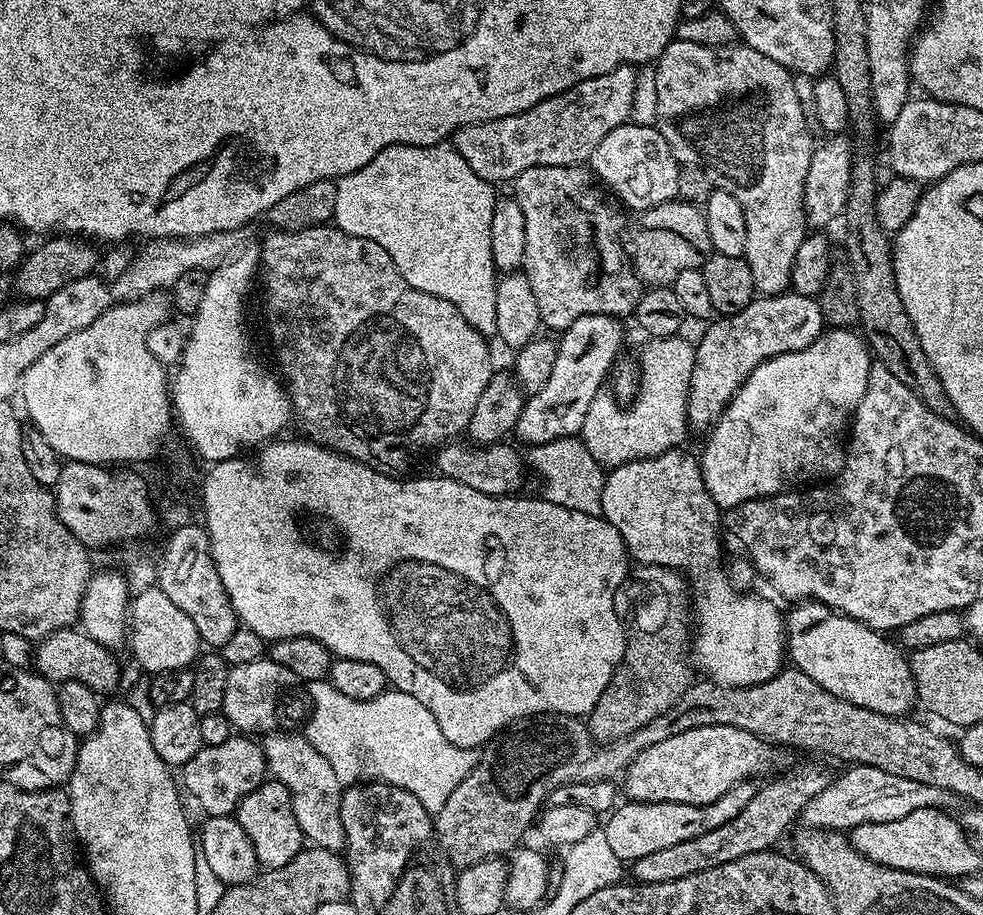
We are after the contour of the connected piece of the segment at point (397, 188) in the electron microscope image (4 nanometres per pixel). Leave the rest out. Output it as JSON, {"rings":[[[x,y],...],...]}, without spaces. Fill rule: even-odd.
{"rings":[[[441,142],[425,148],[409,144],[391,144],[383,148],[377,156],[370,158],[370,162],[366,162],[366,166],[354,170],[354,174],[346,174],[336,180],[332,220],[335,227],[341,228],[346,234],[354,234],[358,238],[370,238],[370,242],[378,242],[378,246],[382,246],[386,250],[386,254],[390,254],[390,258],[394,258],[394,266],[398,266],[402,278],[406,278],[406,282],[410,282],[410,286],[450,302],[462,314],[462,318],[466,318],[466,322],[470,322],[470,326],[474,326],[474,330],[478,330],[486,338],[492,338],[496,336],[495,290],[498,281],[498,272],[492,266],[492,251],[490,250],[490,221],[494,219],[494,206],[498,199],[498,193],[492,188],[495,187],[489,181],[478,178],[478,174],[474,174],[474,170],[470,170],[470,166],[466,166],[466,158],[462,158],[462,154],[458,154],[458,150],[453,148],[451,143]]]}

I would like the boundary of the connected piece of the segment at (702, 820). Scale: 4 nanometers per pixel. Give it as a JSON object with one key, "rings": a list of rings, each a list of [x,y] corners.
{"rings":[[[745,782],[726,790],[720,798],[709,804],[679,804],[678,802],[654,802],[638,804],[624,802],[624,805],[613,811],[602,824],[610,845],[617,858],[623,862],[631,862],[657,850],[674,846],[677,842],[686,842],[690,838],[698,838],[698,834],[706,834],[706,830],[714,830],[718,826],[726,826],[730,818],[736,817],[746,807],[746,802],[754,798],[757,785]]]}

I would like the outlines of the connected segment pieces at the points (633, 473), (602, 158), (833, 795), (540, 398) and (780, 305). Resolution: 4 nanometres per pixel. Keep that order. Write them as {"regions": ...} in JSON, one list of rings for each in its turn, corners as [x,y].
{"regions":[[[[672,448],[654,458],[635,460],[611,469],[604,477],[600,515],[612,523],[618,534],[622,534],[624,547],[637,565],[671,568],[673,572],[683,574],[687,583],[688,580],[692,583],[692,588],[696,591],[696,616],[694,612],[690,660],[695,671],[715,684],[745,688],[769,680],[782,671],[786,660],[785,617],[770,601],[763,600],[760,596],[751,596],[751,591],[737,588],[725,565],[724,568],[720,565],[722,509],[706,490],[699,459],[693,453],[691,456],[684,451]]],[[[629,122],[610,130],[610,134],[594,146],[590,168],[601,185],[625,209],[643,210],[677,199],[680,165],[672,157],[670,146],[666,138],[662,138],[660,129],[651,124]]],[[[857,764],[847,770],[849,772],[837,775],[830,782],[830,786],[822,790],[822,794],[806,802],[806,806],[799,814],[803,827],[850,830],[866,822],[892,822],[923,808],[952,810],[958,803],[958,797],[950,790],[942,790],[938,786],[926,786],[922,782],[910,782],[910,778],[898,778],[898,774],[886,774],[886,770],[878,770],[869,764]]],[[[586,314],[563,329],[564,337],[559,337],[556,345],[554,370],[546,386],[525,399],[515,439],[520,439],[524,446],[535,446],[567,436],[579,437],[582,422],[586,422],[586,410],[590,410],[590,402],[605,387],[604,379],[624,344],[624,328],[620,324],[623,323],[614,316]]],[[[789,290],[780,296],[757,295],[756,299],[750,302],[750,306],[746,306],[746,310],[738,310],[738,314],[733,316],[720,316],[713,319],[705,328],[708,329],[705,330],[700,344],[698,340],[695,345],[696,361],[692,371],[692,386],[698,386],[698,378],[702,378],[702,370],[728,376],[728,368],[730,368],[730,376],[745,378],[752,373],[754,362],[769,360],[771,356],[777,356],[779,352],[793,352],[810,346],[810,342],[814,342],[820,333],[825,331],[826,325],[817,297],[803,296]]]]}

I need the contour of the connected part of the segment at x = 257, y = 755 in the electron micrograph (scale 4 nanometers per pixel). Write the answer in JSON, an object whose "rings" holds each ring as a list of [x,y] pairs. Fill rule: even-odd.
{"rings":[[[234,734],[226,742],[219,746],[209,744],[201,746],[198,754],[190,758],[182,766],[182,788],[196,799],[198,807],[204,811],[205,817],[230,816],[235,813],[236,805],[250,790],[259,788],[266,779],[266,765],[264,762],[264,750],[255,739],[244,734]]]}

